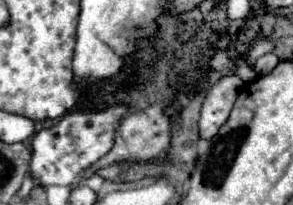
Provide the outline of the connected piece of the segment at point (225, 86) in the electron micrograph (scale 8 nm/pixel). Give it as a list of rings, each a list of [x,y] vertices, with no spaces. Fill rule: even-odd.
[[[236,74],[224,76],[210,88],[210,92],[202,104],[200,136],[212,138],[218,134],[220,126],[228,120],[228,114],[242,88],[244,88],[244,82]]]

